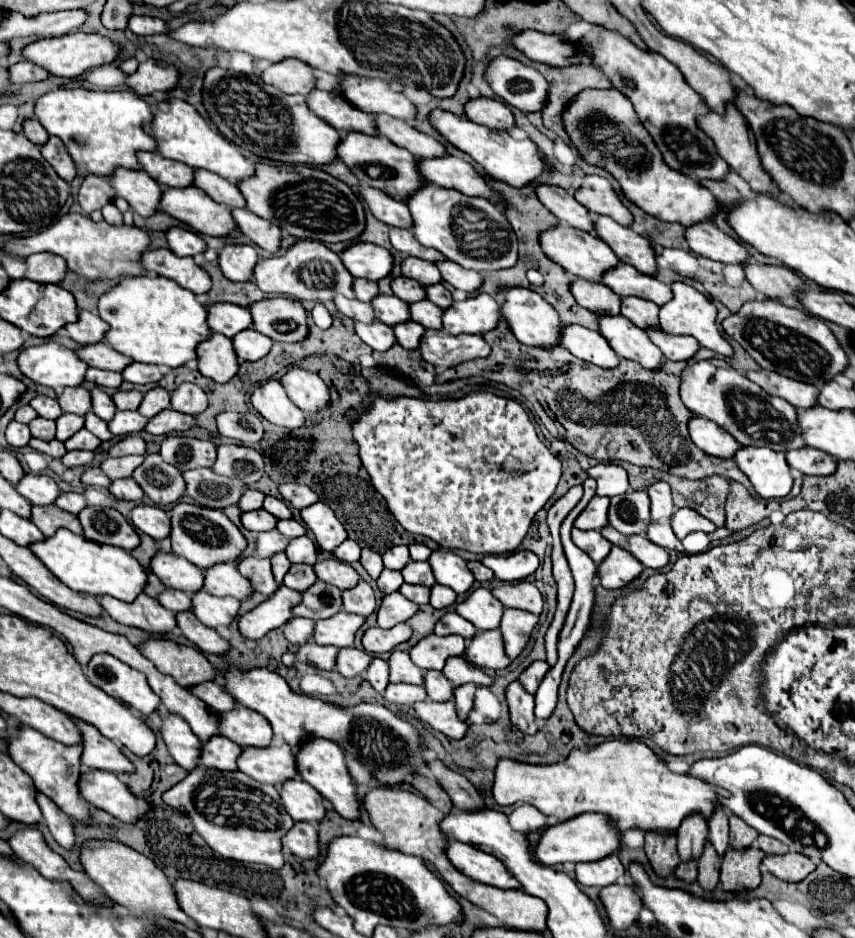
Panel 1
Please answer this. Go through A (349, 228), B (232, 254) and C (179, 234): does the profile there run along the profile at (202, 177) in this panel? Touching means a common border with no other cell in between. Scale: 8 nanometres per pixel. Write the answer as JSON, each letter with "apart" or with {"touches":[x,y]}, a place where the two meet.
{"A":{"touches":[241,194]},"B":"apart","C":"apart"}

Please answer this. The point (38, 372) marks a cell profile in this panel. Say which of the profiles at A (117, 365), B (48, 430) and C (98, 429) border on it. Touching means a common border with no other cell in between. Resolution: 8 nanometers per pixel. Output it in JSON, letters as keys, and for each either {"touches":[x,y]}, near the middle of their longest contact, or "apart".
{"A":{"touches":[81,358]},"B":"apart","C":"apart"}

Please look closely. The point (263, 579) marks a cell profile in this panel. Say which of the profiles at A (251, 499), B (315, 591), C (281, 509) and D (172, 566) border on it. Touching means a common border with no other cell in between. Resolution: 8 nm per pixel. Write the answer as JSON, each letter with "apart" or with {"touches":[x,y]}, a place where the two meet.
{"A":"apart","B":"apart","C":"apart","D":"apart"}

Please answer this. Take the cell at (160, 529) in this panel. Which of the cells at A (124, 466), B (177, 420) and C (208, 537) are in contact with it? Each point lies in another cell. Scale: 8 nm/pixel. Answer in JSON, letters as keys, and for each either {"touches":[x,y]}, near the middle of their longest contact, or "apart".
{"A":"apart","B":"apart","C":{"touches":[170,523]}}

